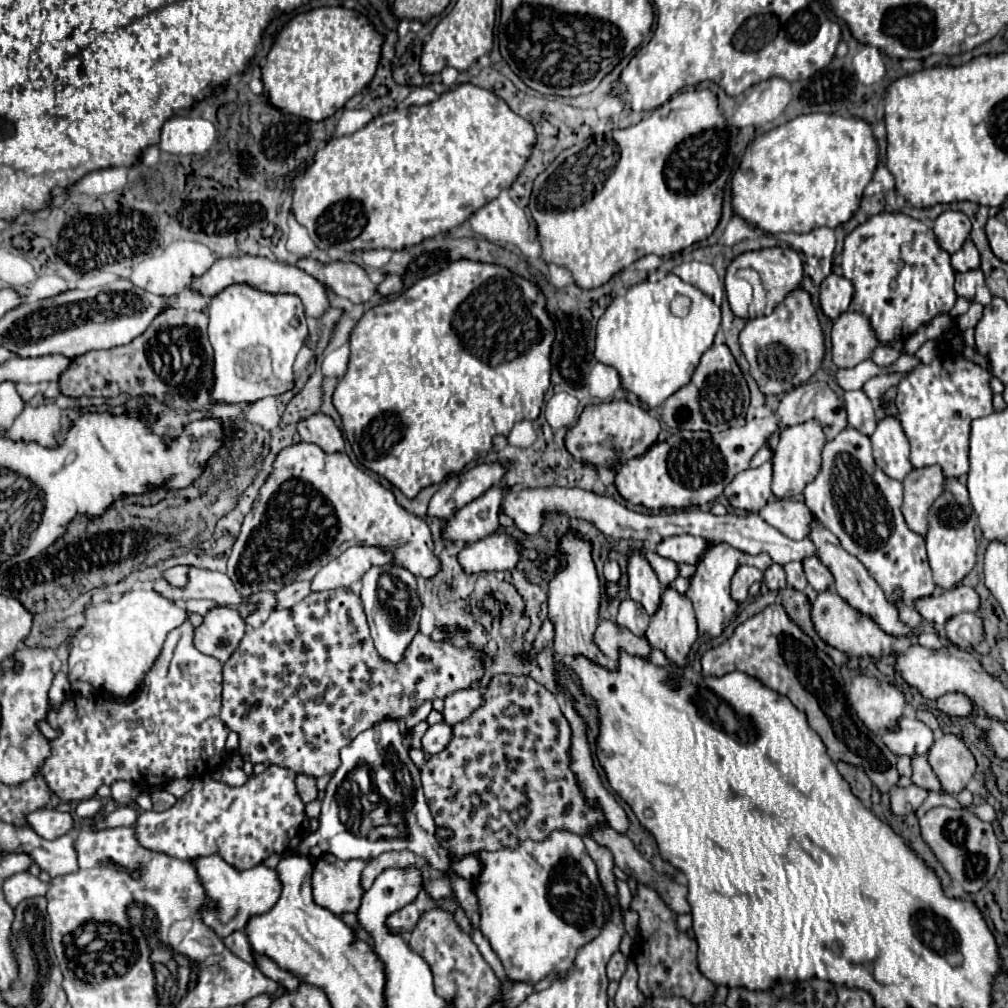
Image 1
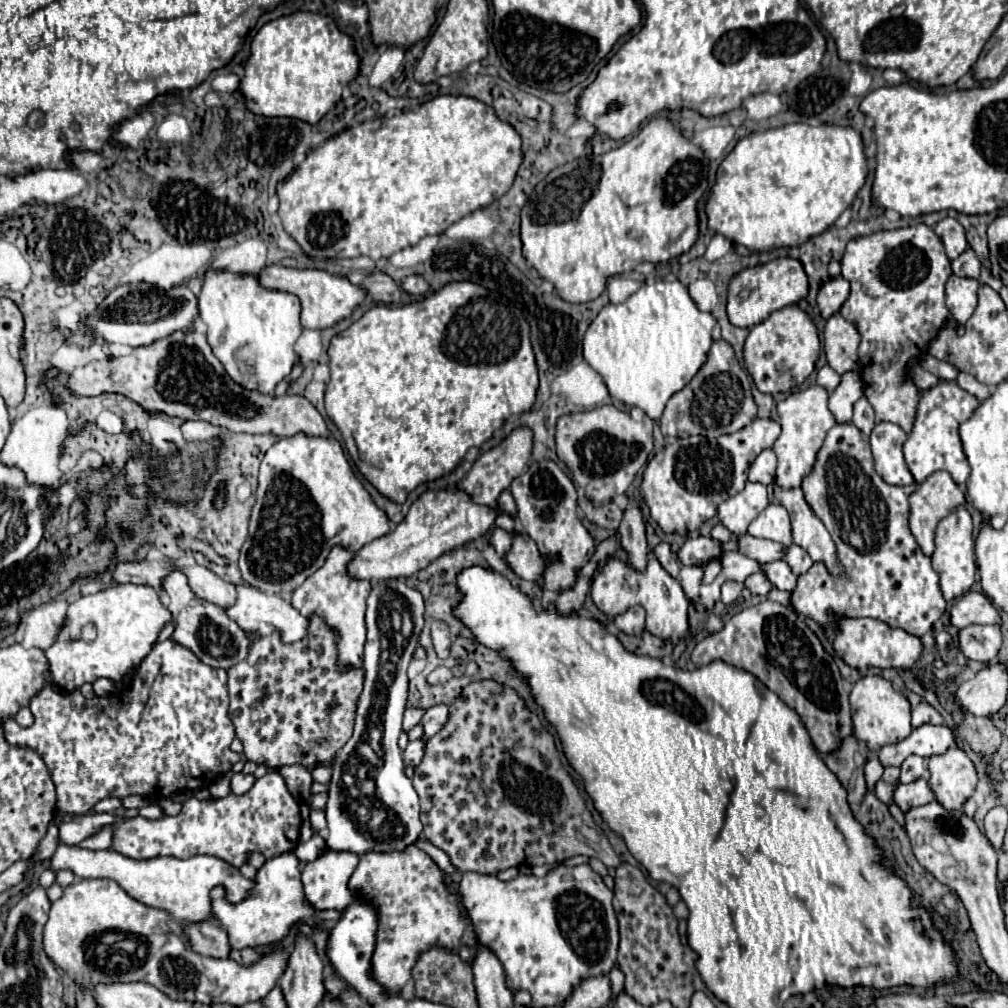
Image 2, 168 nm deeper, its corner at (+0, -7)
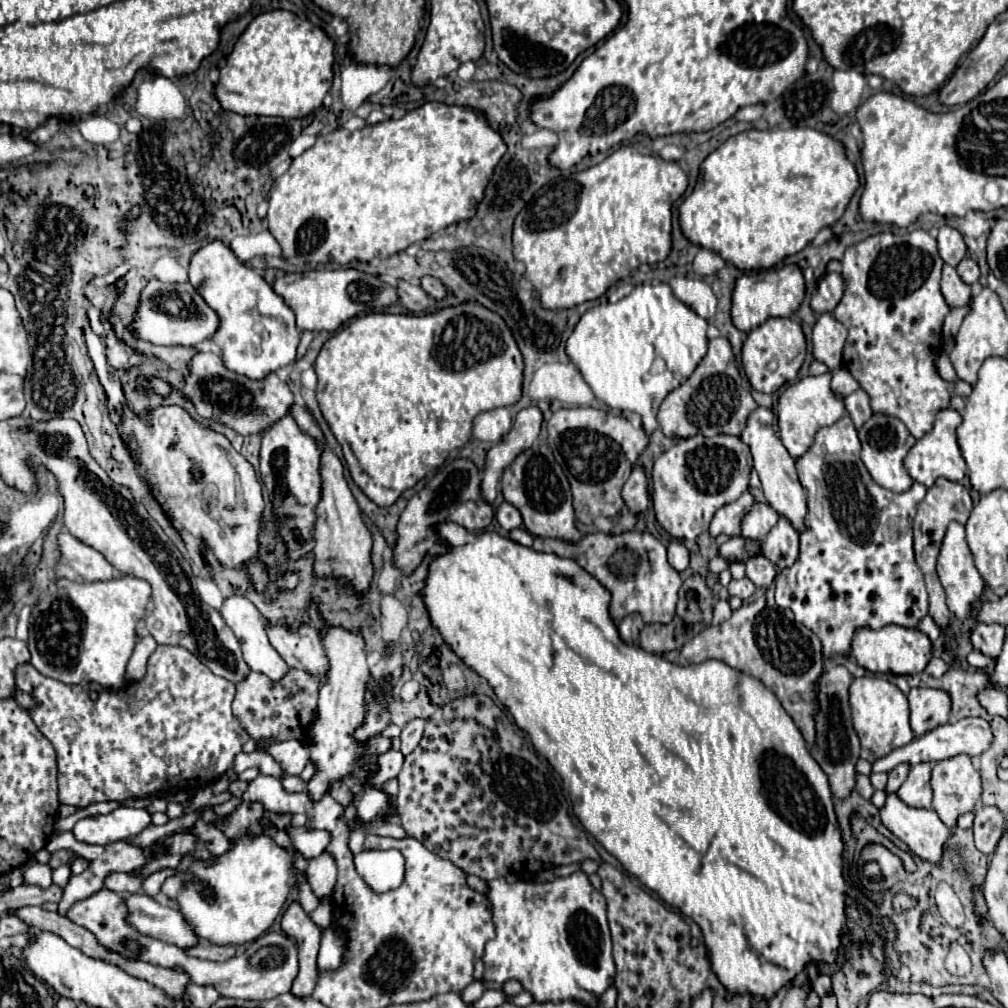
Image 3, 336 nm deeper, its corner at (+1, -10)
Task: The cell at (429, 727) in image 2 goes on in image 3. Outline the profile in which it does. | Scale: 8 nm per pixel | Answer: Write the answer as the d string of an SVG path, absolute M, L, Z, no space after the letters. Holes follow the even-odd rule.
M413 719L405 725L401 733L401 753L403 755L409 755L419 745L419 741L423 739L425 725L427 725L427 719Z

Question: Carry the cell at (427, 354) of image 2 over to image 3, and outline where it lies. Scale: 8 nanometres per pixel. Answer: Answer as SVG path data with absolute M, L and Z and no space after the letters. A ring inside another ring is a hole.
M465 301L461 305L455 307L445 307L439 309L435 313L425 313L425 315L391 315L391 313L367 313L363 317L357 317L349 327L345 327L343 331L339 331L335 337L331 337L317 361L315 361L315 371L319 377L319 385L317 385L317 401L321 407L321 413L325 417L325 421L329 423L335 439L343 445L343 451L349 449L347 453L353 453L355 459L361 463L359 469L349 469L353 481L363 489L363 493L377 505L389 507L397 501L397 497L415 487L417 481L421 481L427 473L435 471L437 467L443 465L443 461L449 457L451 451L461 449L469 437L471 437L471 429L473 429L473 419L483 413L483 411L491 411L497 407L509 407L515 405L521 399L523 393L523 355L517 347L517 341L511 333L511 329L507 327L507 323L503 321L503 317L487 307L483 307L477 301Z

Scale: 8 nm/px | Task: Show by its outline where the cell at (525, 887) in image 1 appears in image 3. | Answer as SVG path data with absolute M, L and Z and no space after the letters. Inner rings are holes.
M577 871L569 877L555 877L553 881L515 881L507 883L503 877L487 883L489 891L485 893L495 925L495 939L485 945L483 963L485 963L485 981L507 983L511 979L519 981L525 991L533 995L537 1003L559 1003L565 999L581 1001L589 1007L595 1007L605 989L613 983L615 963L611 957L611 933L607 925L607 907L605 897L591 885L589 877L583 871Z

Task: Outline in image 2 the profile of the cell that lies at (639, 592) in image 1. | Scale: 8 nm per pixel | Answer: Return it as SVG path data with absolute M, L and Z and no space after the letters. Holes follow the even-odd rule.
M628 496L628 506L624 510L624 518L618 526L620 544L628 552L628 562L636 570L644 570L648 562L648 546L646 546L646 522L636 498Z

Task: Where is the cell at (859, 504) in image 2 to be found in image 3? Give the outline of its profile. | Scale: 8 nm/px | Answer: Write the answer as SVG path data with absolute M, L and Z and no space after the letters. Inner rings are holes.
M849 415L835 425L823 427L815 435L811 449L795 461L799 481L807 491L805 535L801 539L801 553L793 567L783 569L775 585L775 601L795 613L795 619L809 627L823 645L823 655L849 655L851 635L859 627L879 629L885 625L901 625L917 629L919 621L929 615L929 597L923 573L913 557L913 517L917 503L925 497L927 487L913 483L905 493L893 493L873 481L861 461L861 443Z

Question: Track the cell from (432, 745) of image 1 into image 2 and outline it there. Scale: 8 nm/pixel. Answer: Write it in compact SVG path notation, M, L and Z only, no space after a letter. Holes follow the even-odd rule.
M422 740L408 742L406 750L402 752L402 758L404 758L406 766L418 766L420 760L422 760L422 756L424 756L424 742Z

